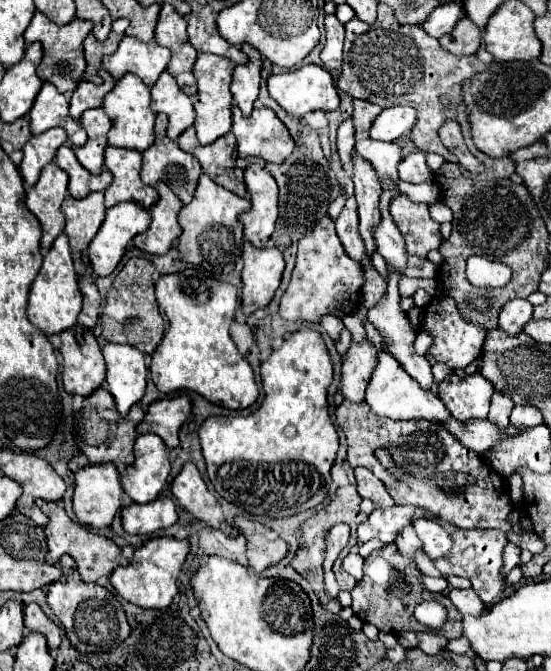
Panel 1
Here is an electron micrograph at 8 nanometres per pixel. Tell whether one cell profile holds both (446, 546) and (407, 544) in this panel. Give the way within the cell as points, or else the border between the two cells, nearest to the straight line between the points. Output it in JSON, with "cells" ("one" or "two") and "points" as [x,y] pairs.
{"cells":"two","points":[[411,525],[414,527],[416,534],[420,537],[420,540],[423,542],[423,552]]}

